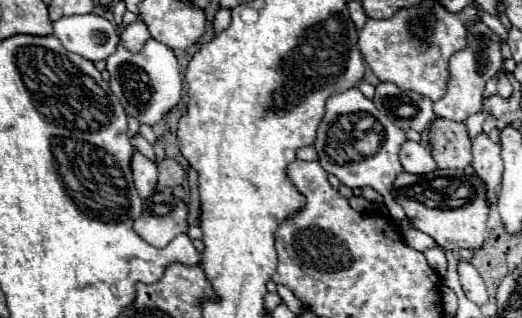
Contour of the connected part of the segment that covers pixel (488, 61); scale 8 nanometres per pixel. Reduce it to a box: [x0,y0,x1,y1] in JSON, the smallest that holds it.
[434,19,504,121]

